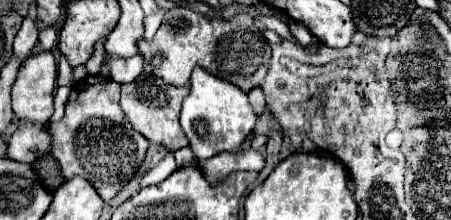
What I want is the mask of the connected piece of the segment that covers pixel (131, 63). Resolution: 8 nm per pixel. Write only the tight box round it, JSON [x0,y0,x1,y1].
[110,54,144,84]

